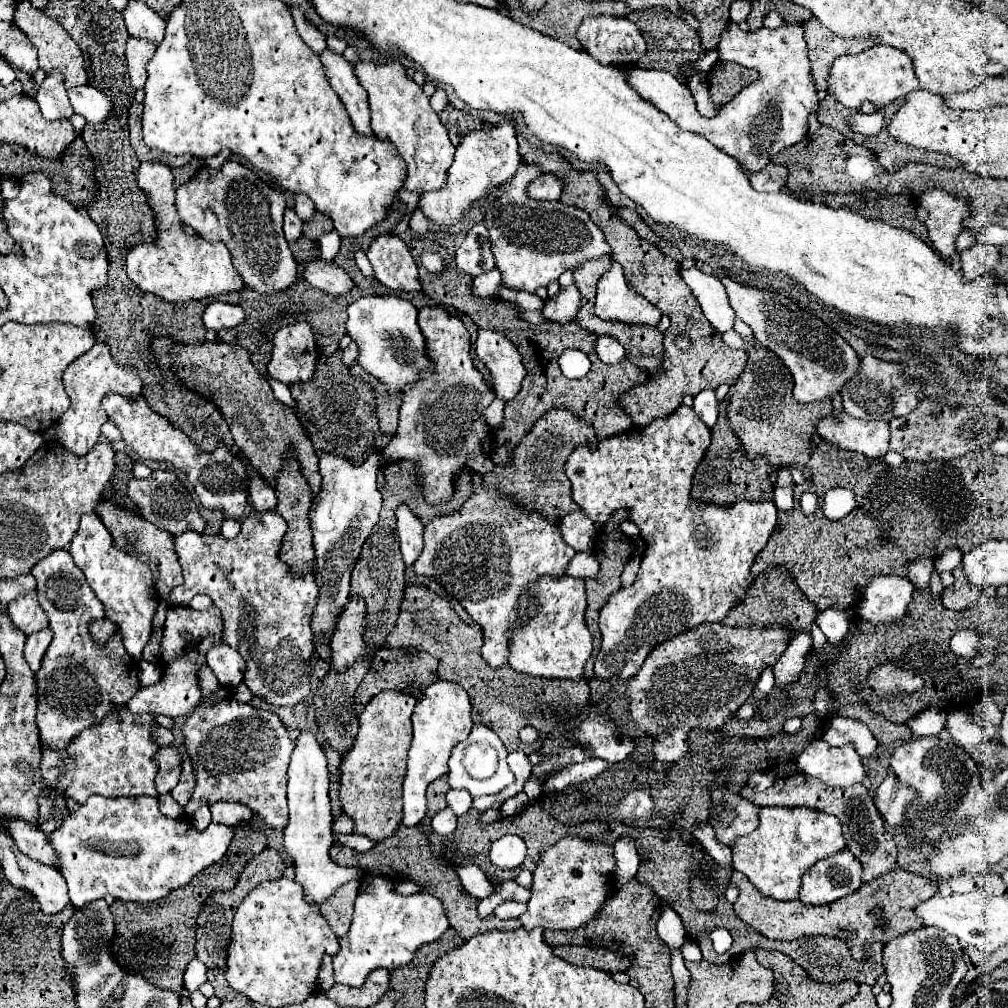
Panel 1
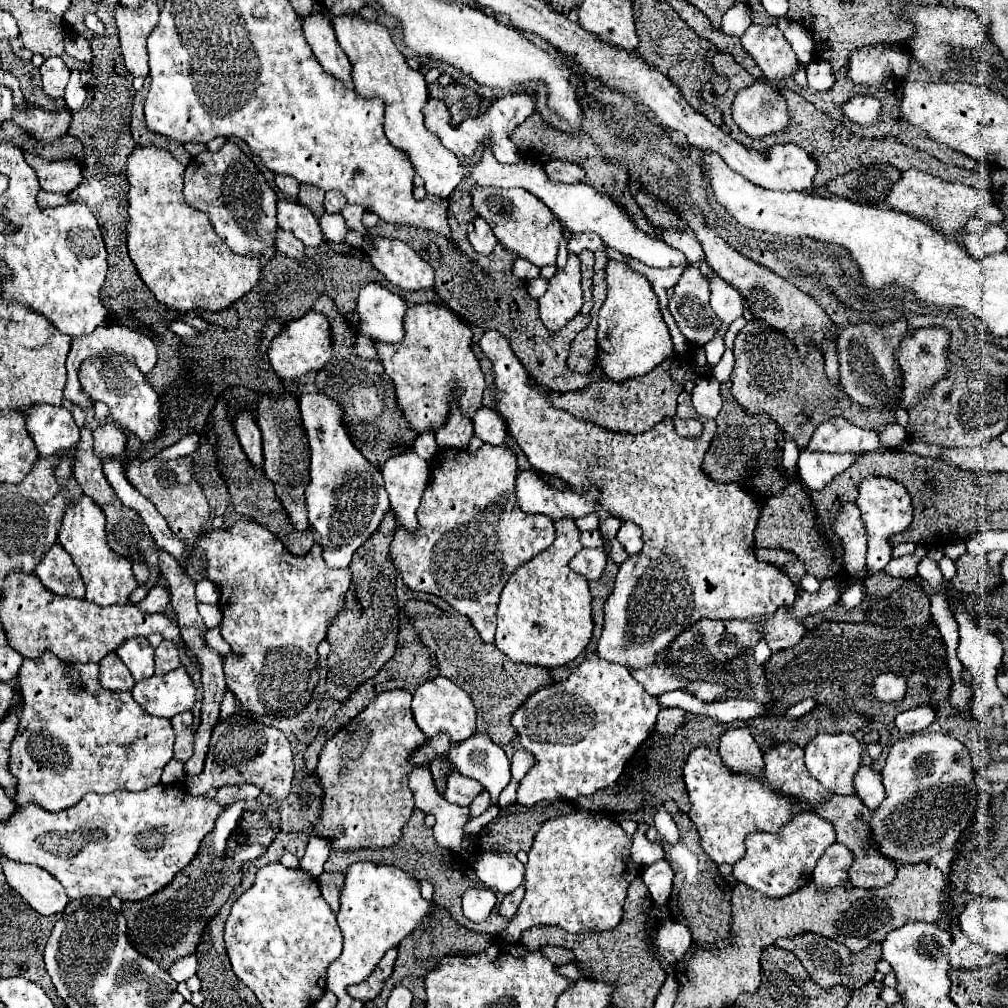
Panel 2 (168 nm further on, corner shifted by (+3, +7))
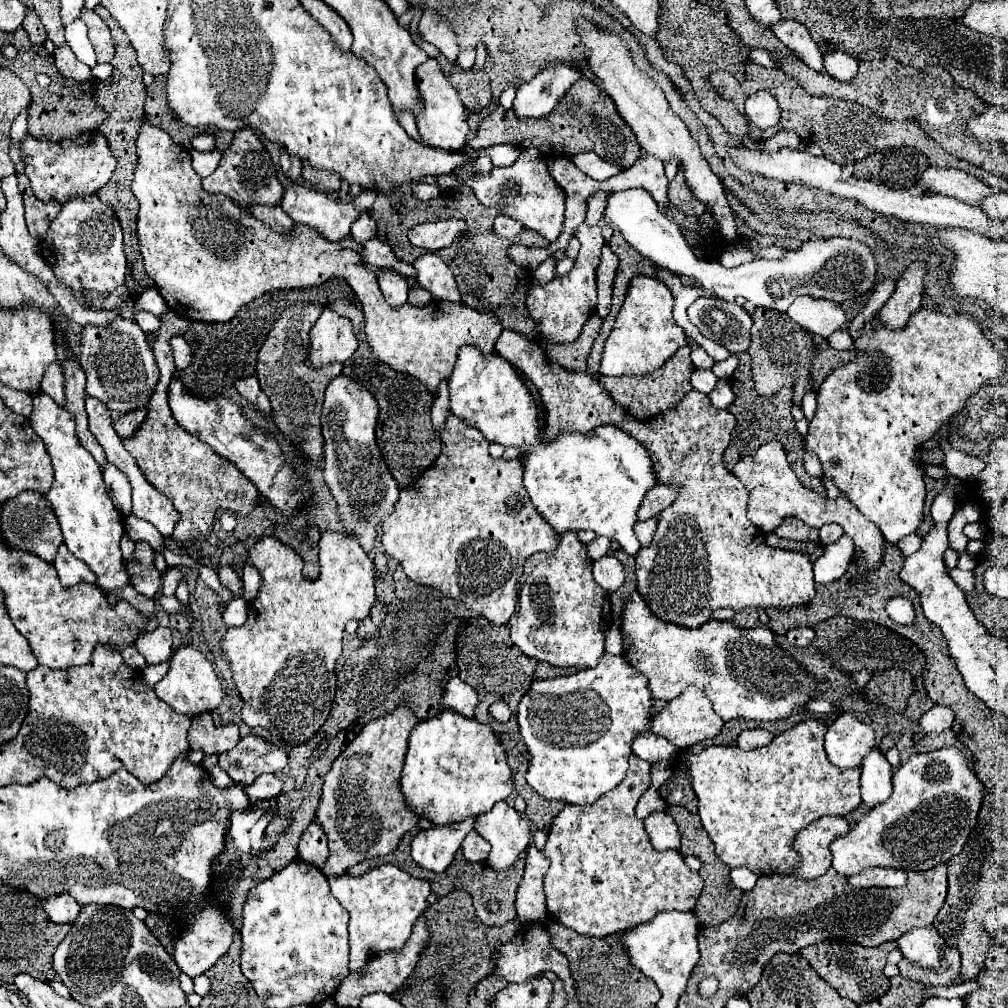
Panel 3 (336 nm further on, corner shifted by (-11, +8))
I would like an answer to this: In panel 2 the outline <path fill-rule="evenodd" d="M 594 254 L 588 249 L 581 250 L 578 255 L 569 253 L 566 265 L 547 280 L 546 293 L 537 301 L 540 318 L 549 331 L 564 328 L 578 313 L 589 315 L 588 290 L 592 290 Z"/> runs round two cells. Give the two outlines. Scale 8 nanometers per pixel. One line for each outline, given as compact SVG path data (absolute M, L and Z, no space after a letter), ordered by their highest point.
M581 250L577 255L581 263L581 288L583 291L583 306L581 314L589 315L588 290L592 290L592 274L594 274L594 254L591 250Z
M569 253L567 260L566 265L547 280L546 293L537 299L540 318L549 331L564 328L581 313L583 306L580 259Z

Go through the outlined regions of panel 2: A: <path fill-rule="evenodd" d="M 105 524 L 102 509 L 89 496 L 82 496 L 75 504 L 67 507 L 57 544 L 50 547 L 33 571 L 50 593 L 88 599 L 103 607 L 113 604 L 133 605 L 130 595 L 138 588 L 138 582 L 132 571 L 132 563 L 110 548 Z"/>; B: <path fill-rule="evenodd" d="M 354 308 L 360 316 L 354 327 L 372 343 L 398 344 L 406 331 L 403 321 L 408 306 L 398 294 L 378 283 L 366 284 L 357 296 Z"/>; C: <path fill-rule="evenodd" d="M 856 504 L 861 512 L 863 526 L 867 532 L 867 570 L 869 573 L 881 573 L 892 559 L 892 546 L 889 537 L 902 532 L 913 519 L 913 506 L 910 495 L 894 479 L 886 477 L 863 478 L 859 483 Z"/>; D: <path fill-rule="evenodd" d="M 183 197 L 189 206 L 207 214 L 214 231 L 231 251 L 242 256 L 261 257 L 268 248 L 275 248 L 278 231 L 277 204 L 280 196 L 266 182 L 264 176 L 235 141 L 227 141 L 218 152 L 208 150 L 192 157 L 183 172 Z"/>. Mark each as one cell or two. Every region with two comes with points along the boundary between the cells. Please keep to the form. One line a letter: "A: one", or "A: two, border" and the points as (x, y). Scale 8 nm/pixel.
A: two, border (57, 543), (70, 557), (70, 560), (80, 574), (85, 586), (85, 598)
B: one
C: one
D: one

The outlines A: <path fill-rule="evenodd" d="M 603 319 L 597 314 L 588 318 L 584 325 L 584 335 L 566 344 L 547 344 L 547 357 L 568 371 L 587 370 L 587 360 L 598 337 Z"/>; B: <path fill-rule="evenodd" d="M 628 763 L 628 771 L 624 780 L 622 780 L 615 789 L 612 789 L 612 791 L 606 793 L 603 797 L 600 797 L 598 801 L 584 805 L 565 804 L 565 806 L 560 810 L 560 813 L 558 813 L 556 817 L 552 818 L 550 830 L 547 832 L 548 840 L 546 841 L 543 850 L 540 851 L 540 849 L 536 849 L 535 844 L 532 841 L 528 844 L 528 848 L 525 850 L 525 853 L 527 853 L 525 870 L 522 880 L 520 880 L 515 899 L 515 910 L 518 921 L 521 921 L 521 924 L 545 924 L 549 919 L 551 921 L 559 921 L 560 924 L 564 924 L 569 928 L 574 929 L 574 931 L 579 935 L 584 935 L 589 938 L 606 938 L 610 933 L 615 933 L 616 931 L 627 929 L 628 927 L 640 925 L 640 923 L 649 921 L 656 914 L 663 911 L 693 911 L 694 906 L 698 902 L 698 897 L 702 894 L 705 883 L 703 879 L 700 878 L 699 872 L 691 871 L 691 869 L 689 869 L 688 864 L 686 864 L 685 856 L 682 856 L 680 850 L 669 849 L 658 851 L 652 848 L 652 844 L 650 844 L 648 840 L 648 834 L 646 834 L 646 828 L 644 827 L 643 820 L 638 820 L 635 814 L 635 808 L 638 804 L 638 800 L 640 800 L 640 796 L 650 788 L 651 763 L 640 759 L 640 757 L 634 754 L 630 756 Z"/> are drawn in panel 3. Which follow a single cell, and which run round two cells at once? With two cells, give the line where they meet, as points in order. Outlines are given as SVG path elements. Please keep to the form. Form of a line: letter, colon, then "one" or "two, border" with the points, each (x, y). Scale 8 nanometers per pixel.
A: one
B: two, border (543, 850), (543, 854), (548, 859), (548, 867), (542, 879), (544, 903), (548, 918)

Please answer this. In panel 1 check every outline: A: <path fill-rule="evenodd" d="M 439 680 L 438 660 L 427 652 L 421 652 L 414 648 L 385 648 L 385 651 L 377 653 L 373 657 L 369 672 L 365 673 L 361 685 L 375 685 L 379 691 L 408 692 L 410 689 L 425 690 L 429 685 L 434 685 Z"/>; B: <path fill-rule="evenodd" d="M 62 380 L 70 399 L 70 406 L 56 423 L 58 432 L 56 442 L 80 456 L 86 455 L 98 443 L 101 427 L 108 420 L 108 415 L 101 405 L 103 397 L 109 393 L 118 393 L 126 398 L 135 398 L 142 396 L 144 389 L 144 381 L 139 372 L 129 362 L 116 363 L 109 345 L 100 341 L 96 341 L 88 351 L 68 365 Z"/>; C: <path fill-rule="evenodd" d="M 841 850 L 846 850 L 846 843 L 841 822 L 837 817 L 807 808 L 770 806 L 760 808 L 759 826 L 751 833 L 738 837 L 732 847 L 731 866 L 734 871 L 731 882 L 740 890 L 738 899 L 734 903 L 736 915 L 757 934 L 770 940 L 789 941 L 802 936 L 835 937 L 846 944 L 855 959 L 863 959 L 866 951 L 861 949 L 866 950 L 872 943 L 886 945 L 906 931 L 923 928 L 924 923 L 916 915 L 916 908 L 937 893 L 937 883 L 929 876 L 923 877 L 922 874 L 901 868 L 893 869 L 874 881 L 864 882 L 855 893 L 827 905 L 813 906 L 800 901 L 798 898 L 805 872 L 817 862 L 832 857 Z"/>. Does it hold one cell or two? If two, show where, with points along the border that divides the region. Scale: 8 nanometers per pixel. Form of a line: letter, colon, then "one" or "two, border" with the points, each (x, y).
A: one
B: one
C: two, border (734, 871), (740, 871), (764, 896), (776, 900), (793, 900), (797, 898)

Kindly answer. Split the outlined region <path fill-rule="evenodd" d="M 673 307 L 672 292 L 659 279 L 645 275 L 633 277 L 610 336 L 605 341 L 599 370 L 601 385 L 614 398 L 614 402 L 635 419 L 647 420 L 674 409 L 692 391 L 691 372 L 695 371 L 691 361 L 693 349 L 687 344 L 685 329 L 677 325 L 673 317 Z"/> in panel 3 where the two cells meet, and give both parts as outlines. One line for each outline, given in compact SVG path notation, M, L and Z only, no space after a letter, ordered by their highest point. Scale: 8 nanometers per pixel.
M638 275L632 278L627 295L621 305L608 340L599 374L605 377L649 375L670 359L680 347L687 345L685 329L673 317L674 297L657 278Z
M688 344L683 345L670 359L662 361L660 368L649 375L600 376L601 385L614 398L614 402L626 409L632 417L639 420L650 419L668 409L674 409L681 403L682 398L692 391L691 372L695 371L691 361L692 350Z

